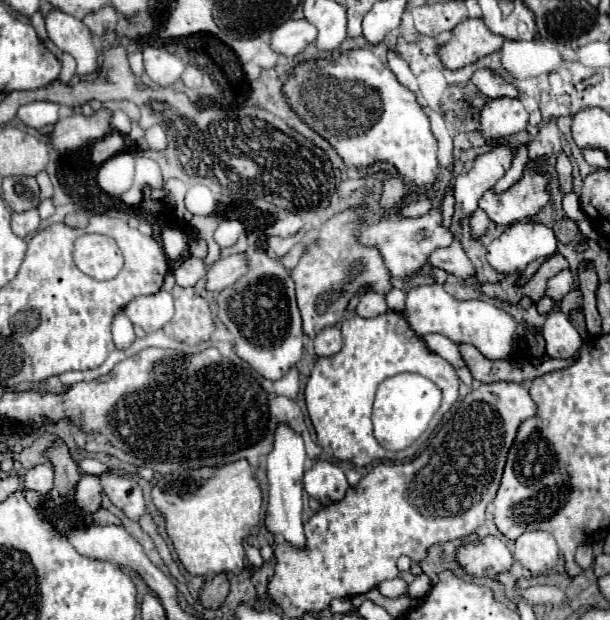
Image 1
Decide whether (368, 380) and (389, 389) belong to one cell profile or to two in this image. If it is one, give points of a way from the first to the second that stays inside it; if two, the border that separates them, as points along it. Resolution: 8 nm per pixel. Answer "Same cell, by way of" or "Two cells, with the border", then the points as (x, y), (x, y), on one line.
Two cells, with the border (373, 425), (372, 412), (375, 395), (378, 386), (386, 378), (391, 378), (399, 373), (416, 373), (422, 375), (424, 380), (428, 379)

